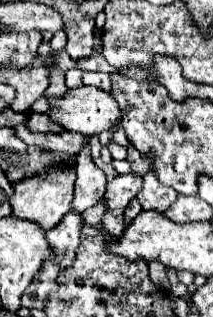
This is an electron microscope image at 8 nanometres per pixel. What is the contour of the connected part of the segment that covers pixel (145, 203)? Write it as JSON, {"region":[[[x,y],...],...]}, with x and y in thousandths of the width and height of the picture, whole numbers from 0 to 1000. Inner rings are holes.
{"region":[[[690,543],[671,562],[681,562],[681,580],[671,580],[662,606],[643,612],[643,631],[662,637],[671,662],[775,669],[831,631],[831,606],[765,587],[728,543]]]}

